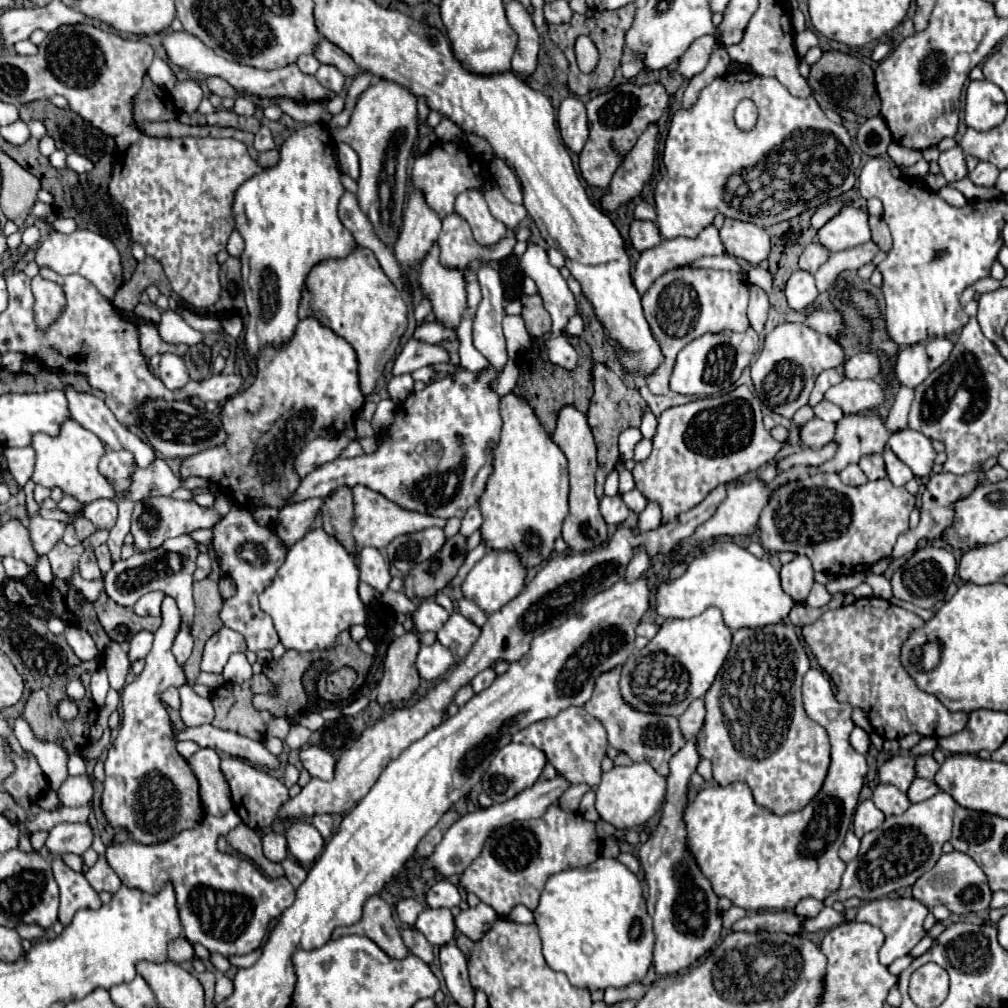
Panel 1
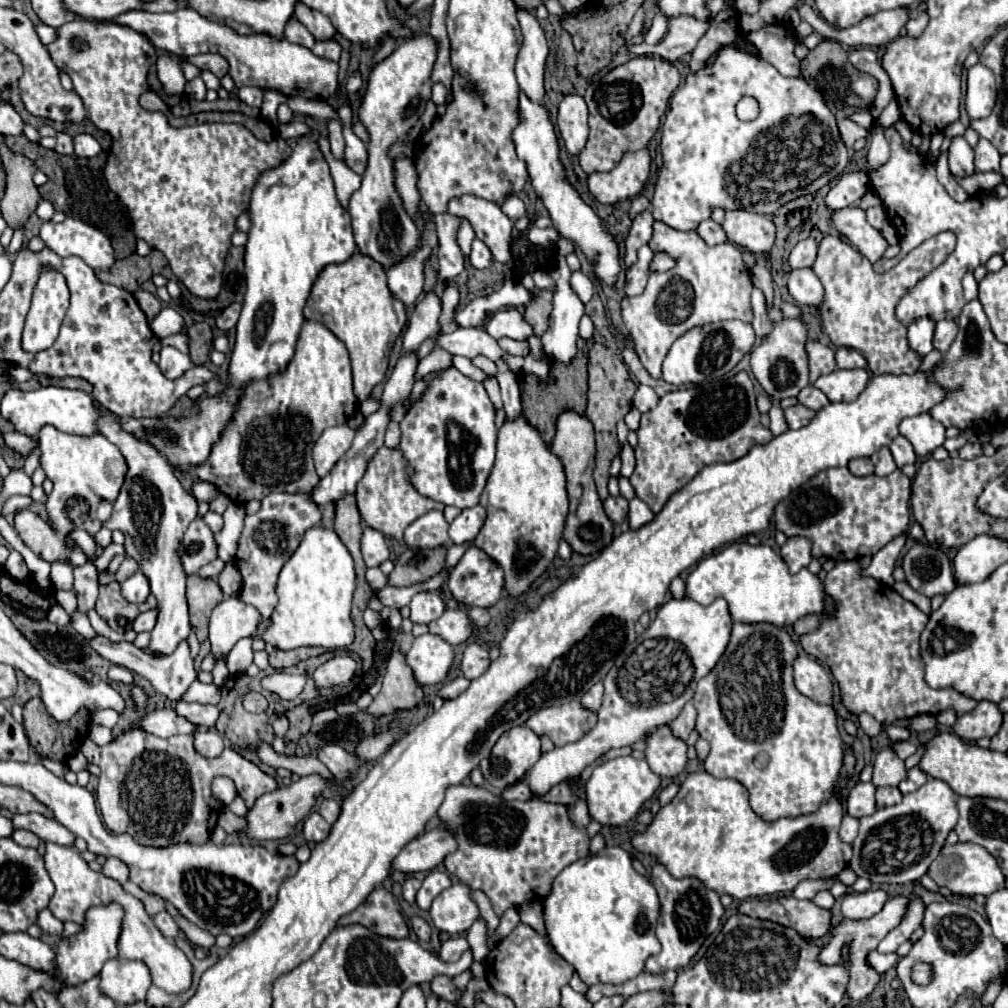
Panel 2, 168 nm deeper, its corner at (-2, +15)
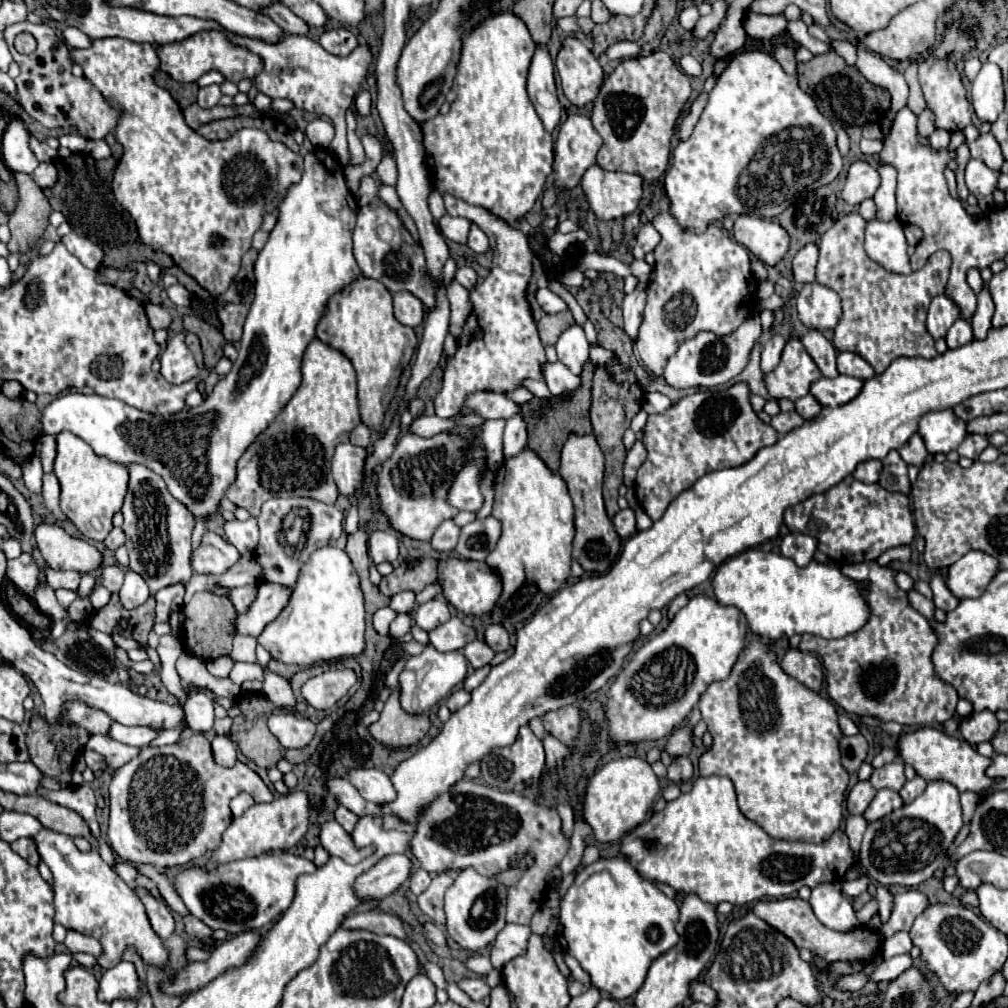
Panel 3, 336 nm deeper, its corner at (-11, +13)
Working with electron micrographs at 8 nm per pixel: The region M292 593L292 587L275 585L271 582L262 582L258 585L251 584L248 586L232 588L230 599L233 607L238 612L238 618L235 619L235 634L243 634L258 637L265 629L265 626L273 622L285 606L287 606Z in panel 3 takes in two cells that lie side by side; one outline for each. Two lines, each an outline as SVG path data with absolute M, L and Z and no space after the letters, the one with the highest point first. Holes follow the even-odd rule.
M271 582L258 584L258 594L248 611L238 613L235 619L235 634L258 637L265 626L273 622L285 606L287 606L292 593L292 587L275 585Z
M251 584L232 588L230 599L237 612L243 614L248 611L248 607L251 607L252 602L255 601L256 594L258 594L258 585Z

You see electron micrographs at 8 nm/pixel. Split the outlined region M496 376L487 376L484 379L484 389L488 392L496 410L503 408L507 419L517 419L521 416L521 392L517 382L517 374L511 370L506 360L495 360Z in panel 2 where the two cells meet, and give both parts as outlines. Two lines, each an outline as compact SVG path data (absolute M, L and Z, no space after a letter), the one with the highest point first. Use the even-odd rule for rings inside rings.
M495 360L497 374L496 378L499 383L501 397L503 401L503 409L505 410L507 419L517 419L521 416L521 392L517 382L517 374L511 370L506 360Z
M487 376L484 379L484 389L488 392L491 402L494 404L496 410L503 408L503 401L501 397L501 391L499 388L498 380L495 376Z

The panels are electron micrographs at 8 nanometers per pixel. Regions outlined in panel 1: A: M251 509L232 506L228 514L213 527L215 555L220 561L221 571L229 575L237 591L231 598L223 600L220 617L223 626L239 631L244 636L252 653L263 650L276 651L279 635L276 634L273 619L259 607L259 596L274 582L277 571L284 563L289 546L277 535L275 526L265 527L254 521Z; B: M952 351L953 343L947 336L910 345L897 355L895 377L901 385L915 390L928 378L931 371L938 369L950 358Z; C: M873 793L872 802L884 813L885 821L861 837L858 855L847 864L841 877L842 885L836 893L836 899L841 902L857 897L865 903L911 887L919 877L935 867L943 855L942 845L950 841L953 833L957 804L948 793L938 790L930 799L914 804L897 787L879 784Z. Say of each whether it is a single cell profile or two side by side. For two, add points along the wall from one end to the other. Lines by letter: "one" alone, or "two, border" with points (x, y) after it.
A: one
B: two, border (924, 343), (928, 367), (931, 370)
C: two, border (910, 803), (904, 812), (885, 816)

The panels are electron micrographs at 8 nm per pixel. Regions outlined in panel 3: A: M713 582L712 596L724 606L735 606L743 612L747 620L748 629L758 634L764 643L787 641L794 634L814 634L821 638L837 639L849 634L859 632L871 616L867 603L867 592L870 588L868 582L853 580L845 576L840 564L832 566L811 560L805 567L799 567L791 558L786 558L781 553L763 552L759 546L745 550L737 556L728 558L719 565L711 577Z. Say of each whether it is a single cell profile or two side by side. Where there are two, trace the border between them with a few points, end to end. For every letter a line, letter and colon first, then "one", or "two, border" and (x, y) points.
A: one

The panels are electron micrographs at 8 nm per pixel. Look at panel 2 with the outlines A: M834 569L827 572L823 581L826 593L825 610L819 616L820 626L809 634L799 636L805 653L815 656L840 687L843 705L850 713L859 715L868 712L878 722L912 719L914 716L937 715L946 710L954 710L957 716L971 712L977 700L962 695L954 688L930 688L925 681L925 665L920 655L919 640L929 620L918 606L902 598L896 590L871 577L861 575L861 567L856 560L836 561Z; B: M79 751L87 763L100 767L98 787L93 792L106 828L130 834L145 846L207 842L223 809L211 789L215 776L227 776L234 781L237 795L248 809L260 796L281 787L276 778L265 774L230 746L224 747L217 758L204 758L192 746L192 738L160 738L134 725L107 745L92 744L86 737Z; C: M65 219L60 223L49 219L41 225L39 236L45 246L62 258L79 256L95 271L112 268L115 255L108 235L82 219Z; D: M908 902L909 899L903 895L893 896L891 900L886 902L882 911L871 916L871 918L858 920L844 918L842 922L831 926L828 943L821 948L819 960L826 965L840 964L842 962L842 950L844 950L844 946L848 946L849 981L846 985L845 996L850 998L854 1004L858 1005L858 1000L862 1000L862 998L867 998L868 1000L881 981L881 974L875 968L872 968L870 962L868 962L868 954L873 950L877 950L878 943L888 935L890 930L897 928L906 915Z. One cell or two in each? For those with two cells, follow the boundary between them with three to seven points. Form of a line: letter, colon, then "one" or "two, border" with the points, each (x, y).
A: one
B: one
C: one
D: one

